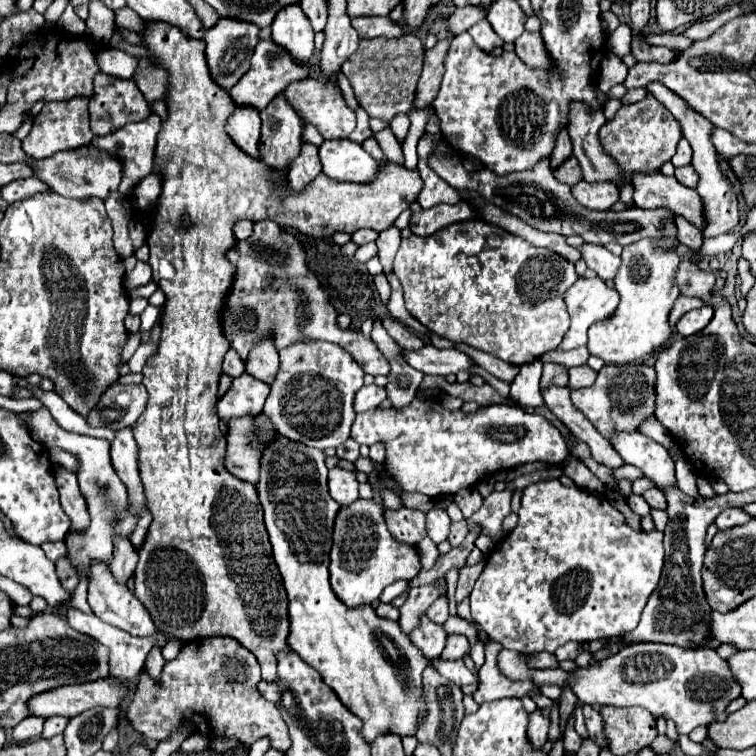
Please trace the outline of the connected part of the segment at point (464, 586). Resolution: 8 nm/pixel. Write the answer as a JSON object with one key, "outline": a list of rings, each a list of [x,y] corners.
{"outline":[[[483,556],[483,560],[481,560],[479,564],[475,564],[475,566],[465,566],[465,568],[459,572],[459,584],[457,584],[457,592],[455,592],[455,602],[457,602],[457,604],[461,604],[461,602],[471,594],[475,580],[479,578],[479,574],[481,574],[483,568],[485,568],[485,560],[487,560],[487,556]]]}

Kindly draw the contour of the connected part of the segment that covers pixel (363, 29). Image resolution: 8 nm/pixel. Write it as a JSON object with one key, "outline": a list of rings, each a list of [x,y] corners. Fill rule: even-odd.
{"outline":[[[355,18],[353,28],[359,32],[359,38],[399,38],[403,36],[403,28],[391,22],[391,18]]]}

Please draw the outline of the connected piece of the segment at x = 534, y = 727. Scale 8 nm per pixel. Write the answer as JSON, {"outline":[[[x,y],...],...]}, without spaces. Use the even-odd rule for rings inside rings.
{"outline":[[[535,710],[529,716],[529,740],[533,742],[535,748],[543,746],[547,742],[547,732],[549,732],[549,718],[541,714],[541,710]]]}

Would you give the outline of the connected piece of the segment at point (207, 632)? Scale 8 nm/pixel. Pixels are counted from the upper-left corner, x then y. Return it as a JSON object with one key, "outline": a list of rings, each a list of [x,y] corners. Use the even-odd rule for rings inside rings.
{"outline":[[[147,24],[145,44],[155,56],[151,62],[163,66],[169,72],[169,92],[165,98],[169,118],[161,126],[155,156],[155,172],[163,174],[163,192],[159,196],[153,230],[147,242],[151,248],[149,264],[153,268],[153,280],[165,292],[167,300],[161,318],[163,332],[159,340],[159,352],[151,356],[143,368],[143,386],[149,392],[149,402],[133,426],[133,434],[139,446],[139,472],[145,486],[147,504],[153,514],[147,540],[139,550],[133,592],[145,604],[161,632],[183,640],[209,636],[235,638],[255,654],[257,662],[261,664],[263,678],[275,682],[277,660],[273,652],[283,650],[289,636],[287,592],[273,560],[255,486],[241,482],[223,466],[225,432],[221,430],[221,420],[217,418],[215,408],[221,362],[229,350],[229,342],[221,332],[221,310],[235,272],[233,264],[225,258],[225,252],[237,242],[231,228],[237,220],[243,218],[257,222],[277,216],[281,226],[297,228],[299,232],[315,238],[331,238],[335,232],[353,234],[359,228],[373,228],[381,232],[389,228],[403,210],[409,208],[409,204],[423,188],[423,180],[417,170],[411,172],[405,166],[383,164],[379,178],[373,184],[337,182],[325,174],[319,174],[303,192],[293,192],[285,178],[287,194],[285,198],[277,198],[277,194],[273,194],[273,182],[277,182],[277,174],[273,174],[273,170],[269,170],[269,166],[263,162],[241,152],[225,132],[225,122],[229,114],[233,114],[235,104],[223,88],[213,84],[205,64],[203,42],[187,38],[179,28],[169,24]],[[183,214],[187,214],[193,222],[189,230],[179,228]]]}

